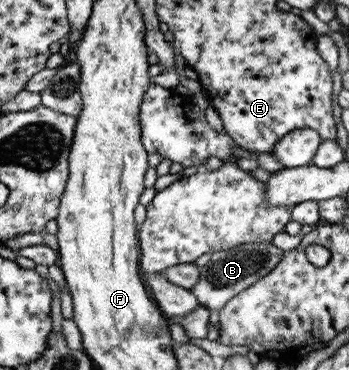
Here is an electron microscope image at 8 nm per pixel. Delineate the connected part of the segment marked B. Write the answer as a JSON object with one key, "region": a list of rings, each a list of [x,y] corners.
{"region":[[[272,241],[263,243],[244,243],[237,247],[217,251],[206,265],[199,266],[200,278],[191,291],[198,294],[199,303],[210,311],[220,311],[226,303],[247,289],[247,286],[266,276],[279,265],[284,251],[277,248]]]}

